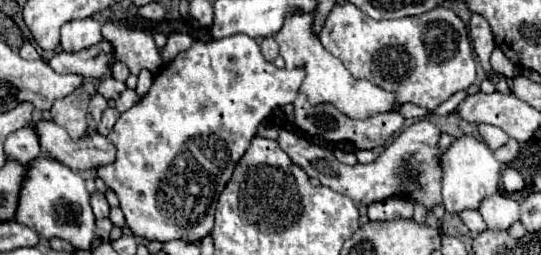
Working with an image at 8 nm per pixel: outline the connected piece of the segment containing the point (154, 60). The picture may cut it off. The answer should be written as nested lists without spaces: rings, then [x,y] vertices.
[[[106,21],[102,25],[102,35],[116,47],[116,59],[126,63],[130,73],[138,75],[140,69],[148,69],[152,73],[162,65],[160,53],[156,51],[154,39],[150,33],[132,31],[114,21]]]

